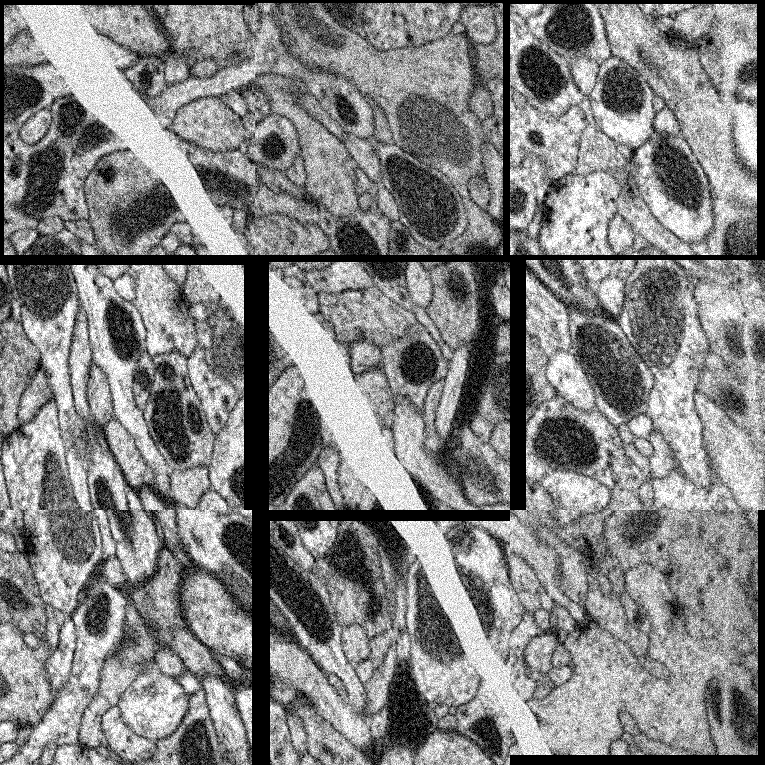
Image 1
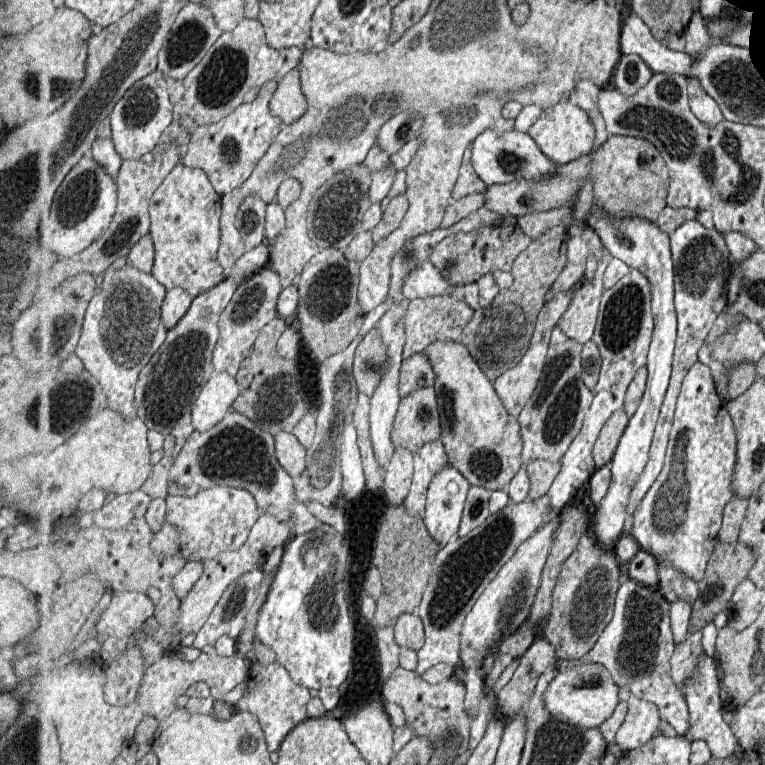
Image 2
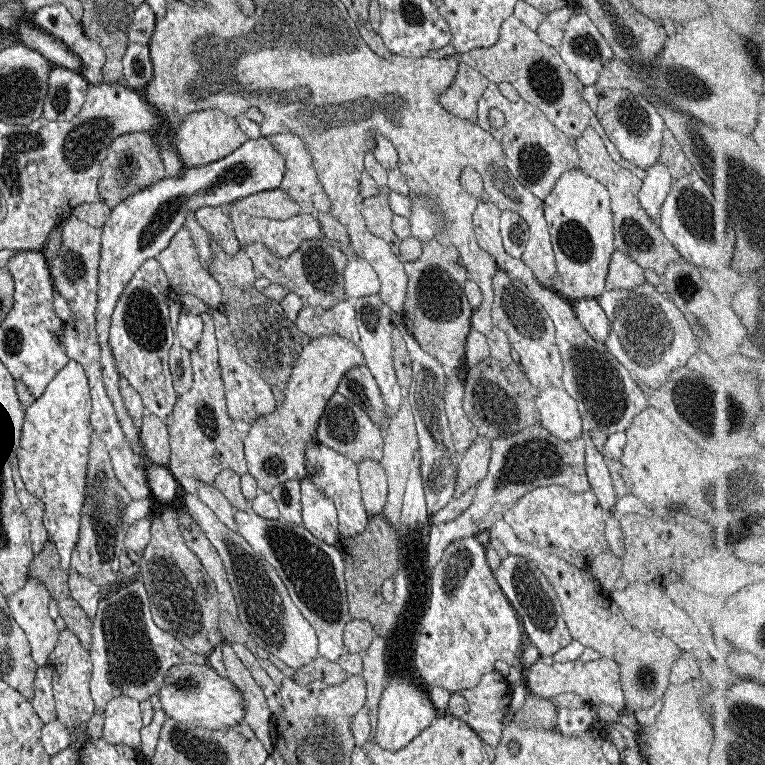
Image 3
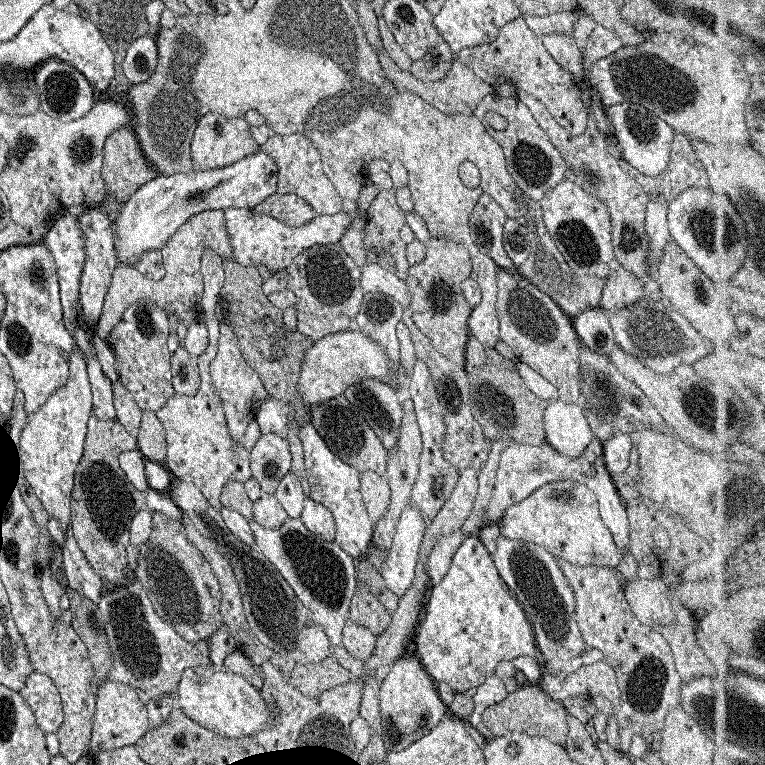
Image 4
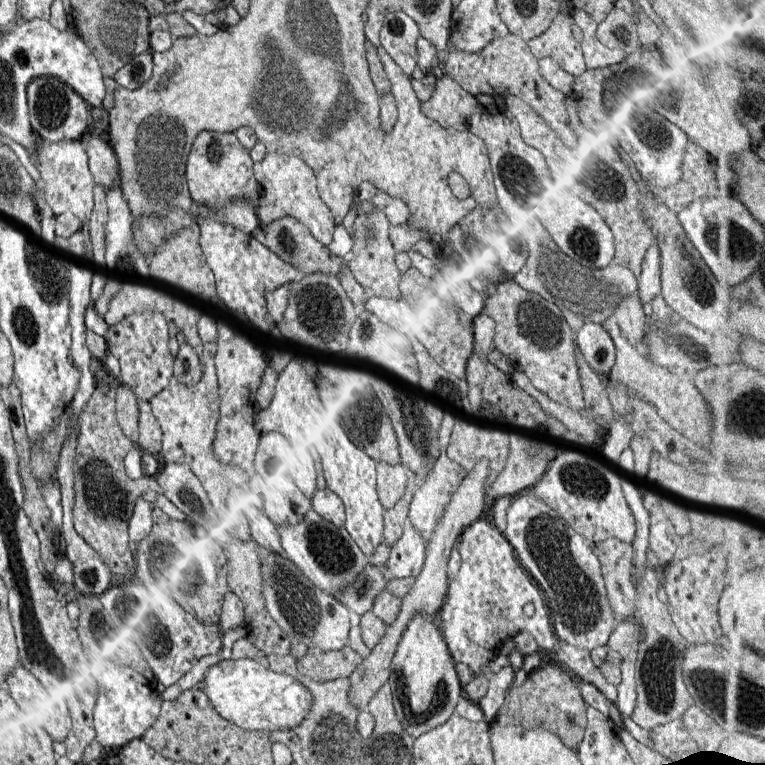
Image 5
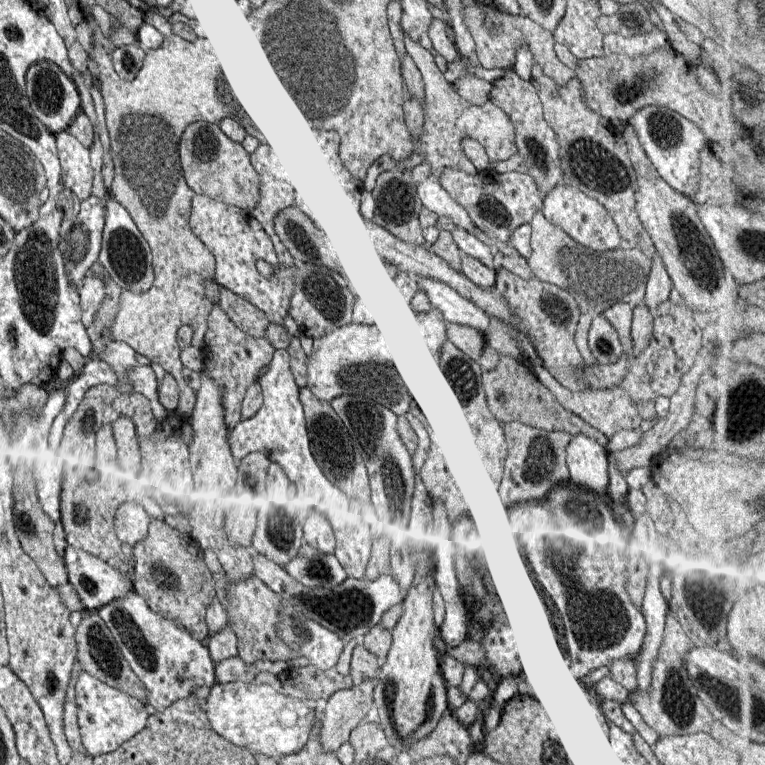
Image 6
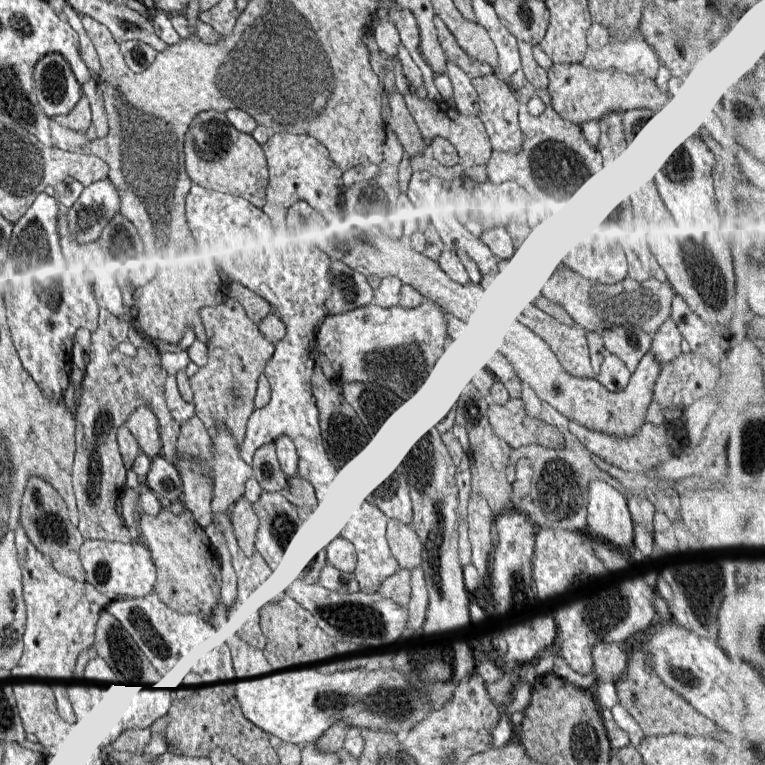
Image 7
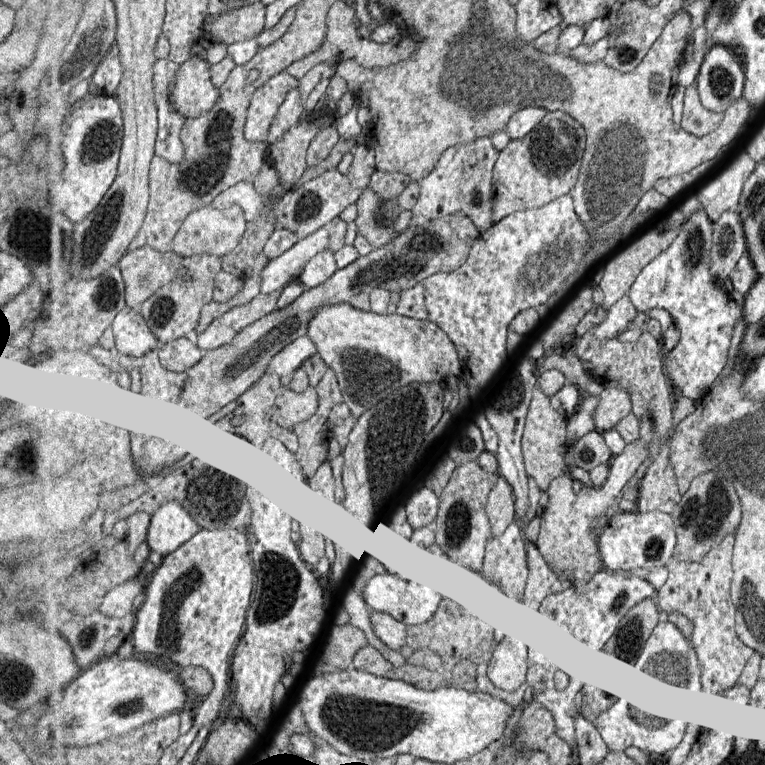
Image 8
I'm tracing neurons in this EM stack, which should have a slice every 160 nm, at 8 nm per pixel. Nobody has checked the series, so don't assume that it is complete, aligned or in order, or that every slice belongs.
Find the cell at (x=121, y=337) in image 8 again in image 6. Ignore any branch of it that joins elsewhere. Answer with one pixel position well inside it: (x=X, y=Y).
(x=658, y=289)

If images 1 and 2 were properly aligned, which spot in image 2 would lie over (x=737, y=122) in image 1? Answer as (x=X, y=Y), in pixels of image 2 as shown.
(x=34, y=128)

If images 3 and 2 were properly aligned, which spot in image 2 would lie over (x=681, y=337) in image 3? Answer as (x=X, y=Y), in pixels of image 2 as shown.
(x=83, y=337)

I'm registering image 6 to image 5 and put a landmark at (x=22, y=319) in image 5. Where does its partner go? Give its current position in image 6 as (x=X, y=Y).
(x=3, y=332)

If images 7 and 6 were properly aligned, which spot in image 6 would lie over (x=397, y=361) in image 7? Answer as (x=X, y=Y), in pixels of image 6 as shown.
(x=383, y=372)

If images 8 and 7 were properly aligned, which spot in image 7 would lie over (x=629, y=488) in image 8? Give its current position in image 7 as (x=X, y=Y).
(x=128, y=514)

